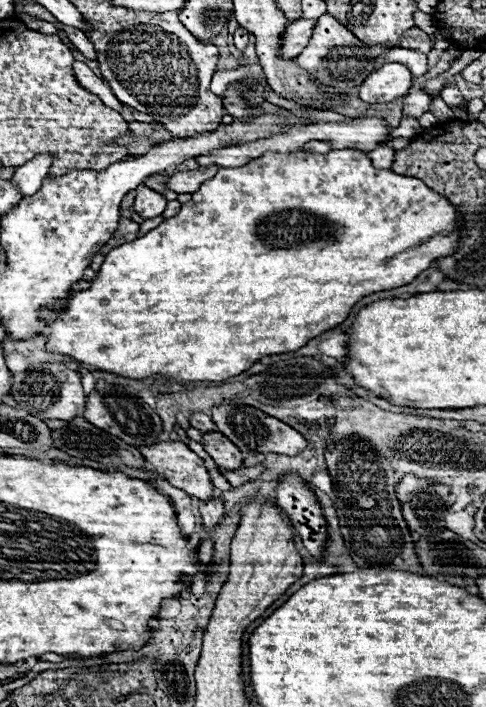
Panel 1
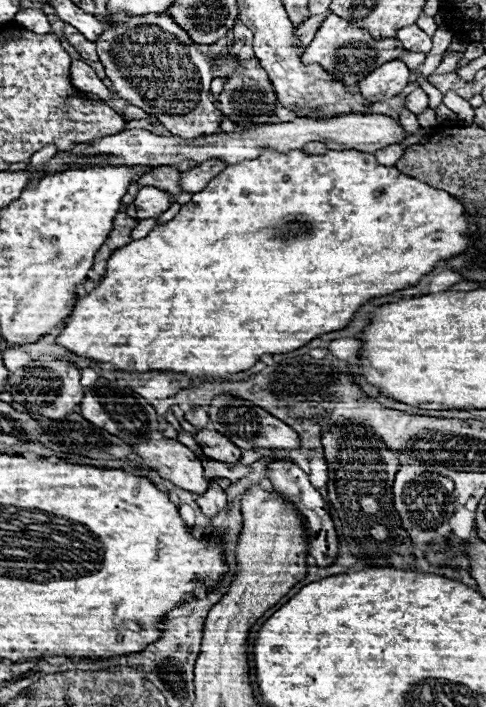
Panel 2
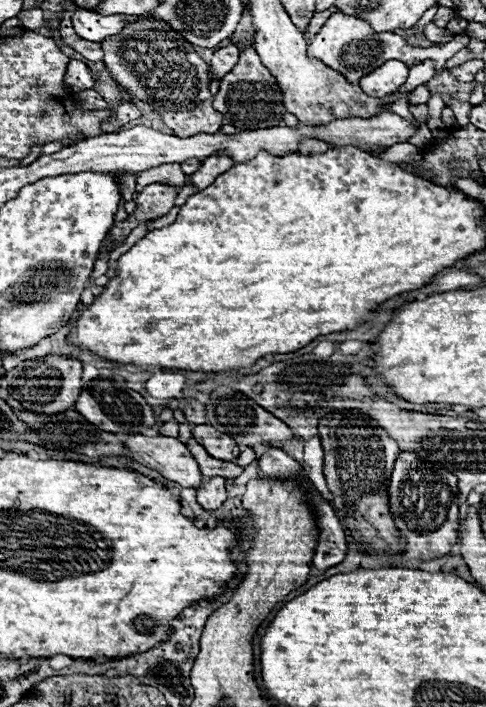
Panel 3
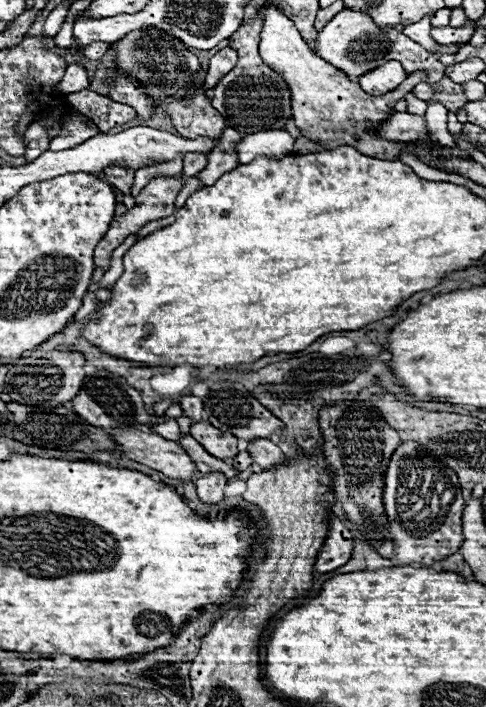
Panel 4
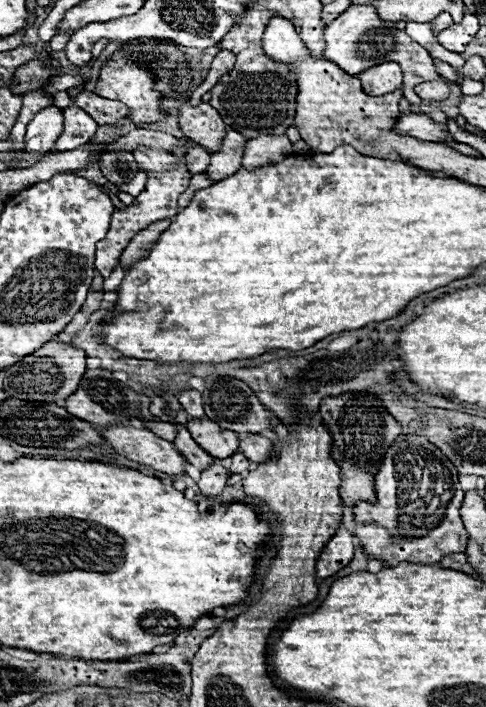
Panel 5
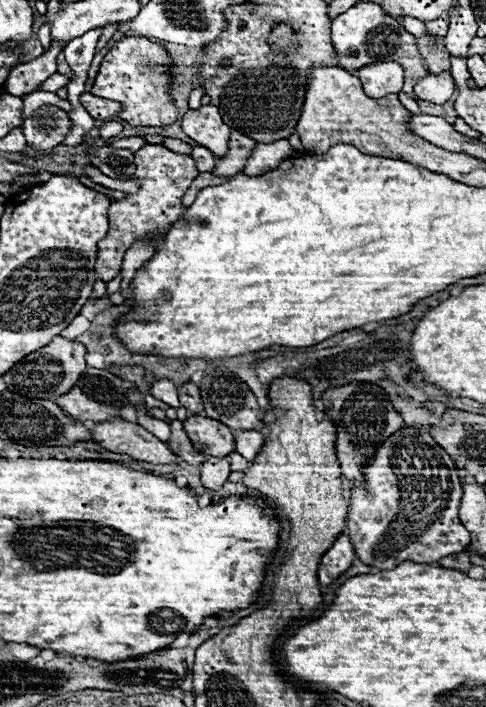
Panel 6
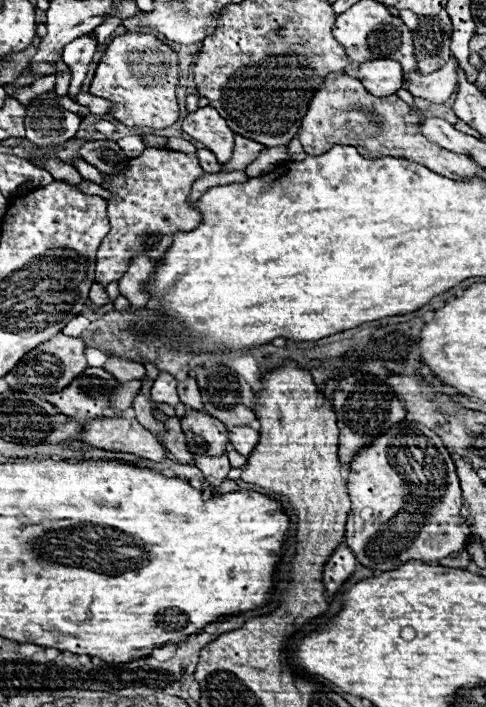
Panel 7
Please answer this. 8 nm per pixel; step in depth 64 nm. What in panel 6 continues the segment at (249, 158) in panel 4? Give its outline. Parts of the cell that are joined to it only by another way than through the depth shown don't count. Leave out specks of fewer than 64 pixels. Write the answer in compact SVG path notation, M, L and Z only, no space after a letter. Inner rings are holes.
M278 140L272 144L258 144L248 160L248 176L258 176L262 172L268 172L270 168L276 168L282 160L290 158L294 152L288 144L288 140Z

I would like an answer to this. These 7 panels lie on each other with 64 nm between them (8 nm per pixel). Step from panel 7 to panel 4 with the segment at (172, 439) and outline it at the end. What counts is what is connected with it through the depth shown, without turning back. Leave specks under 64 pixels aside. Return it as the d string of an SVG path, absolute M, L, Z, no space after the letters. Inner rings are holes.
M180 434L180 446L186 450L186 454L194 460L194 464L196 464L196 468L202 472L202 474L208 474L208 472L222 472L226 478L234 478L238 472L232 468L232 466L228 466L228 464L224 464L222 460L218 460L218 458L214 458L214 456L210 456L190 434Z

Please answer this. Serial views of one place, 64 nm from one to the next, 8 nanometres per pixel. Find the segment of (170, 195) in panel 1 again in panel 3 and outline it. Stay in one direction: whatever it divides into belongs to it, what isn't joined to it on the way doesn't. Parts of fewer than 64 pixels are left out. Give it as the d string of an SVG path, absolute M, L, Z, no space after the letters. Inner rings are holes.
M164 164L158 168L146 170L146 172L138 174L138 178L136 178L136 192L140 192L146 184L158 182L158 180L162 180L166 184L174 184L176 188L180 188L186 184L186 174L180 170L180 164Z

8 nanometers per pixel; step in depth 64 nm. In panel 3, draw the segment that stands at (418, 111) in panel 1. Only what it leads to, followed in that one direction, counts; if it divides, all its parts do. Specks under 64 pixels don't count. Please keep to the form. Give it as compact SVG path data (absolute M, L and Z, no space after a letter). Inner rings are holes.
M424 84L418 86L416 90L412 90L410 96L408 96L408 100L410 100L412 104L426 104L428 98L430 98L430 90L428 90Z

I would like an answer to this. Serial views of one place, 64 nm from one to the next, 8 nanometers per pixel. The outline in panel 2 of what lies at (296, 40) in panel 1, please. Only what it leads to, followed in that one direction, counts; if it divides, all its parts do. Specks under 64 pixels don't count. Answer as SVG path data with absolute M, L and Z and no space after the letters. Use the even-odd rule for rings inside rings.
M324 12L324 14L320 14L320 16L312 16L312 18L308 18L304 24L300 24L300 26L296 28L296 34L298 34L300 42L302 42L302 48L306 48L306 44L310 44L310 40L314 38L318 26L322 24L322 20L326 20L328 14L330 14L330 12Z

